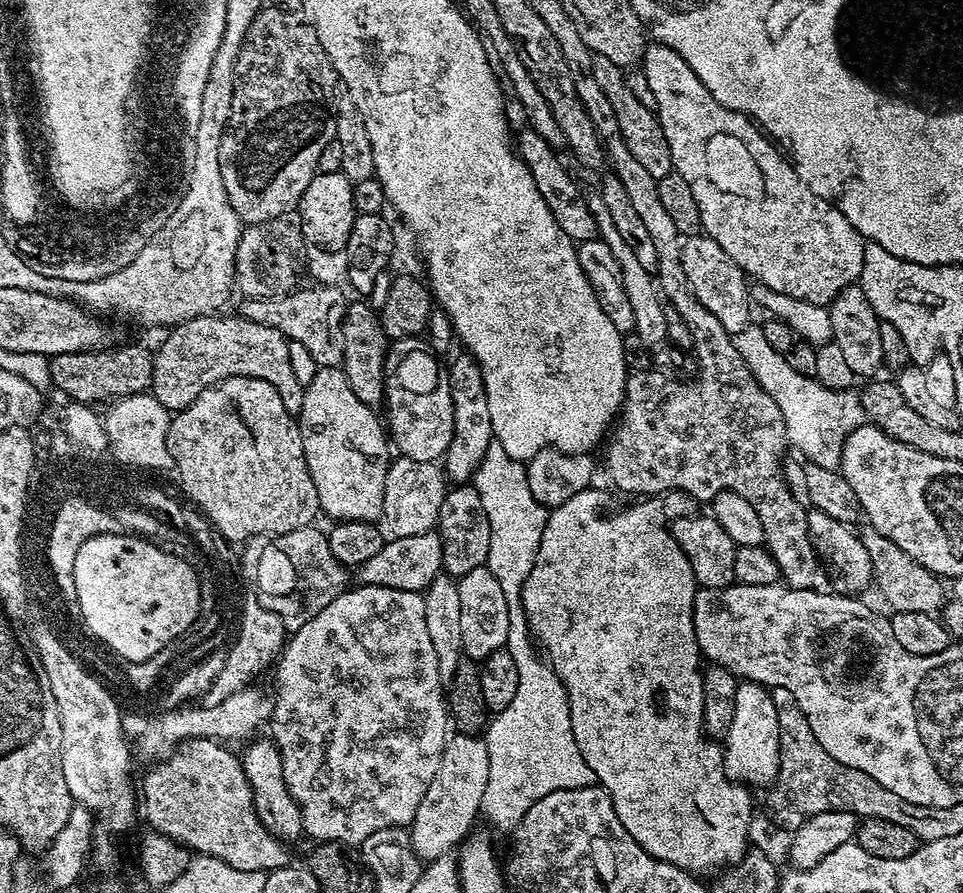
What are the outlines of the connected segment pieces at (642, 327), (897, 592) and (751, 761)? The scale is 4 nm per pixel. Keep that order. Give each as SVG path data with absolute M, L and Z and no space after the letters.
M599 194L588 196L588 209L596 223L599 239L604 240L606 246L610 246L610 254L614 254L616 265L620 268L620 277L632 311L632 326L635 336L642 338L644 347L648 350L655 350L660 345L667 345L668 327L666 326L666 317L662 314L665 301L662 299L661 289L658 287L653 273L647 272L645 267L641 267L641 263L630 250L630 246L626 246L622 234L618 234L618 230L614 226L614 218L610 218L610 210L606 210L606 202Z
M864 526L864 529L859 529L858 535L870 556L874 588L880 591L881 598L889 604L889 609L892 612L930 612L936 614L943 609L946 603L946 588L940 585L943 584L941 577L935 576L933 572L926 570L918 562L914 562L914 558L910 558L910 554L906 554L906 550L902 550L902 546L890 542L890 538L886 538L886 534L882 534L876 528Z
M740 680L736 686L736 693L732 698L733 714L728 723L728 730L722 740L724 753L724 772L730 780L745 786L752 784L771 785L780 769L780 717L778 704L772 701L773 693L762 684L755 684L752 680Z

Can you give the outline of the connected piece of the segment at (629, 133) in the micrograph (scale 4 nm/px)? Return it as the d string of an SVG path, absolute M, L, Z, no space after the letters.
M593 55L592 73L598 82L598 86L602 86L602 94L606 94L607 100L610 101L610 107L614 109L614 114L618 118L618 127L622 129L622 138L626 138L626 146L630 146L630 154L634 154L634 159L656 181L664 176L673 175L670 146L666 142L666 134L662 134L660 117L656 115L655 111L646 109L641 102L638 102L637 98L634 98L633 91L627 85L625 69L619 68L614 62L610 62L610 58Z

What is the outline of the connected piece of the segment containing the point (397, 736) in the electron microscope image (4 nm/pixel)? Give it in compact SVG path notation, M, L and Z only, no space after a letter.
M352 586L342 593L318 618L310 618L306 626L287 637L282 655L275 665L276 692L270 721L271 739L282 754L282 774L294 802L300 808L300 822L305 837L313 836L313 841L329 844L359 846L370 834L387 828L404 828L411 825L414 814L438 774L438 762L442 762L444 744L450 735L449 701L446 699L446 681L440 677L438 654L430 643L430 633L426 630L426 606L421 593L394 590L386 586Z

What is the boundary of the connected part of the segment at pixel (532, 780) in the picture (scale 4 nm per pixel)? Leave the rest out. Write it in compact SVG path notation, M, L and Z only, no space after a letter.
M495 442L488 447L476 468L474 487L489 520L490 546L486 566L502 585L510 614L506 650L518 665L518 691L510 706L495 713L486 728L490 770L482 812L488 815L490 823L511 829L519 824L526 810L546 794L554 794L554 790L589 787L594 777L574 742L566 690L551 667L543 659L536 660L537 649L528 631L524 607L520 605L520 592L536 564L549 509L543 508L530 492L527 467L510 458L510 454Z

